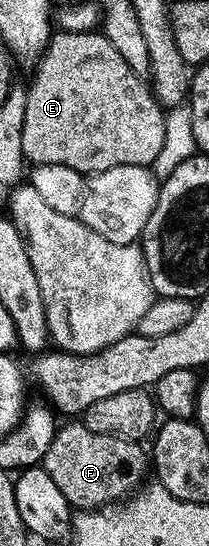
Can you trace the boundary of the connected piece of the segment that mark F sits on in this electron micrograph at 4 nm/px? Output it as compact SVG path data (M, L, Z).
M82 421L66 423L63 427L61 424L55 430L52 445L48 445L48 453L42 458L41 466L45 467L48 477L52 477L52 481L56 481L56 489L60 489L60 493L64 493L71 508L92 511L121 500L127 492L134 493L139 490L140 484L147 478L147 476L145 477L146 471L148 475L148 451L147 448L145 451L142 446L141 442L122 439L118 435L96 433L92 429L88 429L85 422Z

